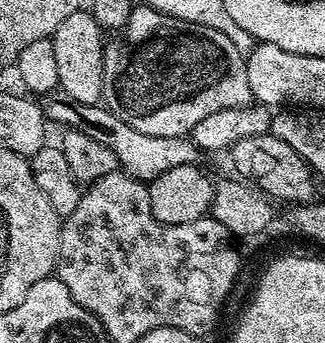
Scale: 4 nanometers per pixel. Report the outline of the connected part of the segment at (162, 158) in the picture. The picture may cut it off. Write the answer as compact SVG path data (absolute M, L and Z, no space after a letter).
M58 89L42 96L43 114L54 124L63 129L80 131L101 141L101 145L109 145L113 153L117 153L119 165L135 179L150 181L161 177L161 173L169 173L169 169L177 169L177 165L198 164L200 148L192 143L190 138L178 135L177 137L153 136L149 133L141 133L131 128L128 123L121 121L106 106L99 103L82 103L73 101L69 93Z

